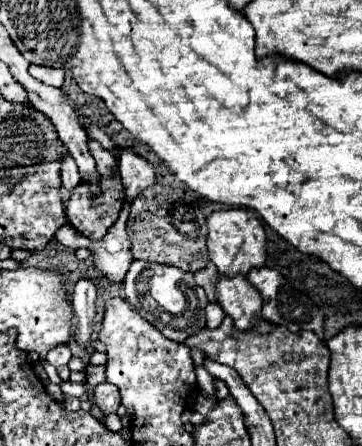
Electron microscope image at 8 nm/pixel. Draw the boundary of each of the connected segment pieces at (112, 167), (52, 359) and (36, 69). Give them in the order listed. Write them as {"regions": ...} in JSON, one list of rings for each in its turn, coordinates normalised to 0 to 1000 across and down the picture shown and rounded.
{"regions":[[[[262,314],[246,318],[246,336],[251,336],[251,345],[257,345],[262,363],[268,363],[268,381],[273,381],[273,390],[279,390],[285,399],[307,399],[307,395],[323,390],[323,354],[318,354],[307,341],[296,341],[296,336],[290,336],[273,318],[262,318]]],[[[152,776],[146,785],[135,785],[130,794],[130,812],[152,825],[163,821],[185,821],[185,812],[196,807],[196,785],[185,776]]],[[[80,148],[80,166],[135,193],[169,197],[180,179],[180,157],[174,152],[130,152],[130,148]]]]}

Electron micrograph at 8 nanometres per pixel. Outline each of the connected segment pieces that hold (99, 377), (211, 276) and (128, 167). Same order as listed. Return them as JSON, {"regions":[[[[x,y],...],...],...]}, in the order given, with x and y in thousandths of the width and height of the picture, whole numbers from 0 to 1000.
{"regions":[[[[240,821],[235,825],[235,843],[240,843],[240,861],[251,865],[251,870],[262,870],[268,861],[279,861],[279,857],[290,857],[290,821]]],[[[577,585],[569,599],[541,608],[533,617],[547,641],[555,641],[569,659],[575,675],[602,679],[599,664],[594,659],[594,628],[599,628],[602,605],[597,596]]],[[[340,336],[329,350],[329,390],[356,448],[373,448],[401,422],[428,413],[423,372],[356,336]]]]}

